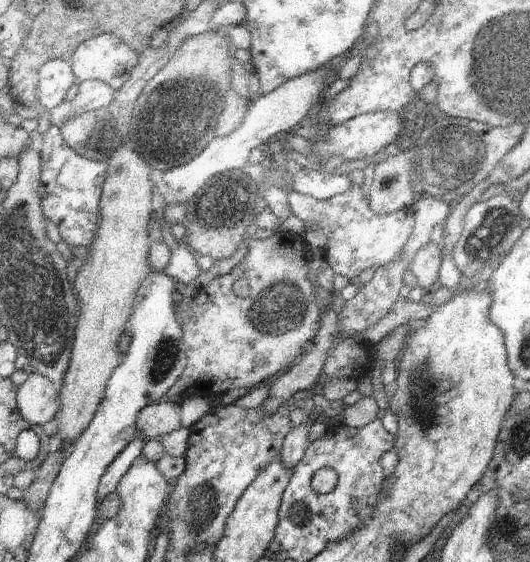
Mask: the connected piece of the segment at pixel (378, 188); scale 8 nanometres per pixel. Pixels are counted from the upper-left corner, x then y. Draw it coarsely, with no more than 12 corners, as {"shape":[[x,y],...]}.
{"shape":[[401,153],[377,163],[368,190],[377,215],[409,209],[416,192]]}

